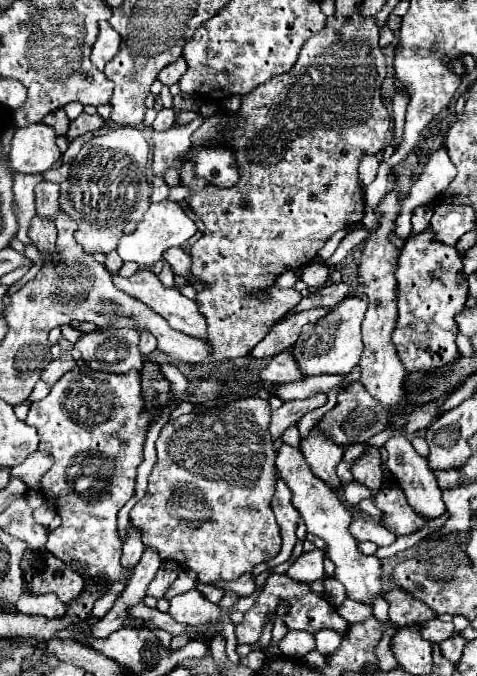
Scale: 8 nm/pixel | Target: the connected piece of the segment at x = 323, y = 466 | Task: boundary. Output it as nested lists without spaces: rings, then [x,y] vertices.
[[[312,428],[308,438],[300,442],[300,450],[310,464],[310,470],[316,478],[324,480],[332,490],[340,490],[342,482],[336,476],[336,464],[342,460],[344,450],[330,442],[320,430]]]

